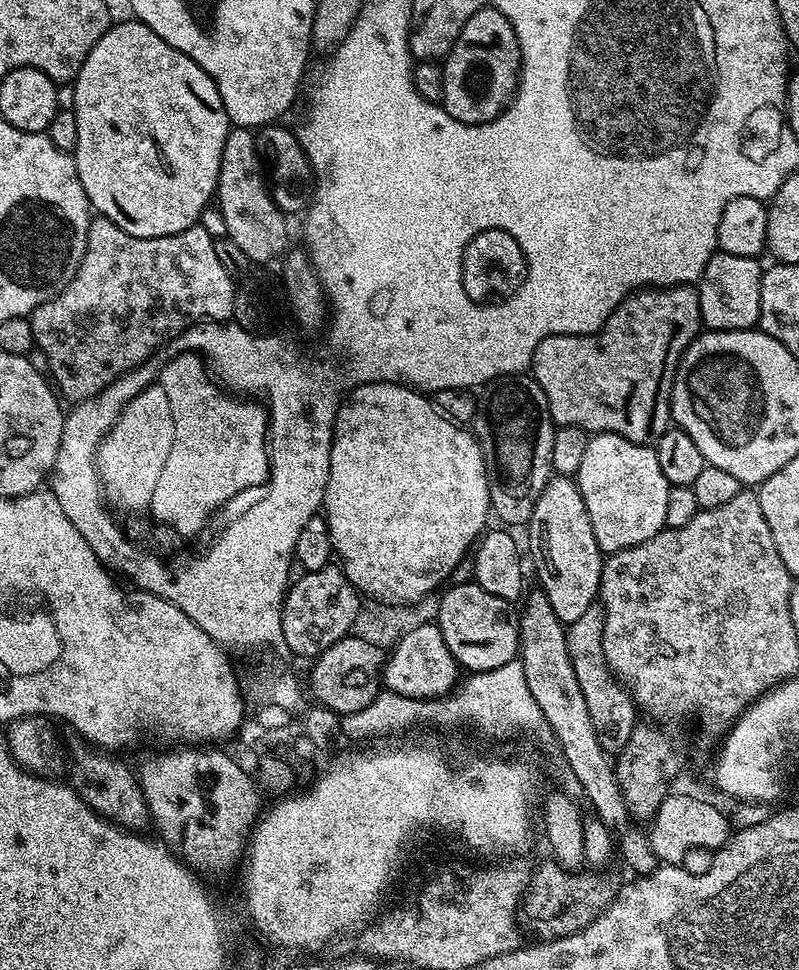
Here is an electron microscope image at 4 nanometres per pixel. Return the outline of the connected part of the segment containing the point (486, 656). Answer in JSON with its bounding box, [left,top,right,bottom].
[434,582,520,673]

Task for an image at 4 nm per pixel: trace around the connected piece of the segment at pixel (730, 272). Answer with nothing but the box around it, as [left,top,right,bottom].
[698,250,760,332]

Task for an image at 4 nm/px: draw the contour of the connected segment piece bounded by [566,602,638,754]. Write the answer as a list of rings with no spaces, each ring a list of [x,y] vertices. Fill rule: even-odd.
[[[597,602],[587,608],[582,615],[567,625],[566,646],[570,650],[570,663],[574,665],[574,675],[578,678],[578,687],[586,697],[586,710],[590,710],[592,721],[598,734],[598,742],[609,754],[617,754],[623,750],[630,740],[631,731],[638,723],[638,709],[632,693],[617,680],[606,662],[606,654],[602,648],[604,634],[604,605]]]

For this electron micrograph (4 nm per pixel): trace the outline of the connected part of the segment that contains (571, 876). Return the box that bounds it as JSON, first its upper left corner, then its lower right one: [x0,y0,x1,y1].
[519,859,618,941]

